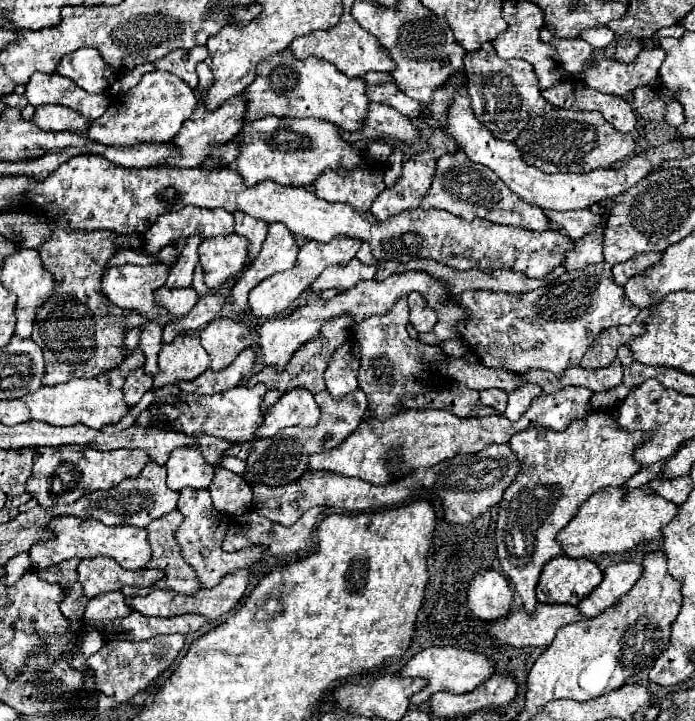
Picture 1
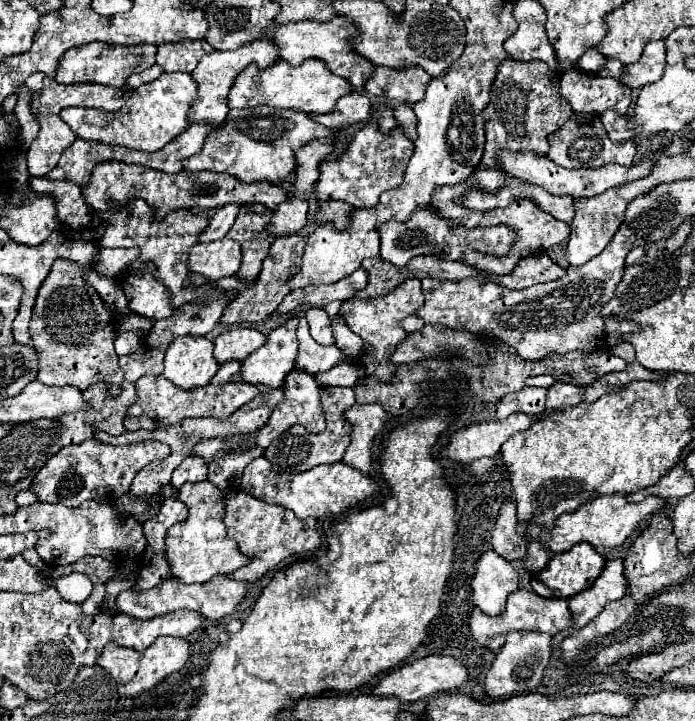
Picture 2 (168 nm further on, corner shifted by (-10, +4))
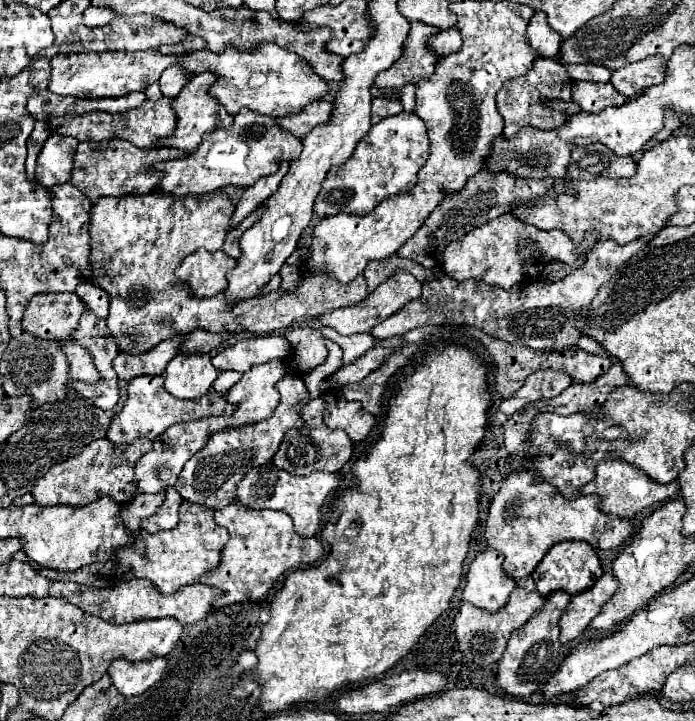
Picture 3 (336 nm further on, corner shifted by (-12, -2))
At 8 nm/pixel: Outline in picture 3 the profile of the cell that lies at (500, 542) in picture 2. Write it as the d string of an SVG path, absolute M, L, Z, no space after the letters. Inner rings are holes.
M518 469L504 479L498 493L492 497L484 537L492 549L504 555L502 569L518 581L530 575L550 547L560 541L586 541L594 549L614 549L622 545L632 533L632 521L602 515L598 503L600 499L596 499L596 495L568 501L556 491L556 487L538 481L538 471Z

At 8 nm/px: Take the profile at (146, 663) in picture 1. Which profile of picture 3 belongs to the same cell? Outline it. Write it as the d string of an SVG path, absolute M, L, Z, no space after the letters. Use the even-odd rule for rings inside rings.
M154 657L150 661L140 661L140 663L118 661L110 677L122 695L132 697L132 695L142 695L146 689L158 683L164 671L166 671L166 659Z

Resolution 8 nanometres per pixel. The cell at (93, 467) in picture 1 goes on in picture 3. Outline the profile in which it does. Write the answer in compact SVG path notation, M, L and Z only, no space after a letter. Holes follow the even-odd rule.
M108 439L92 441L88 447L82 449L80 455L66 459L60 465L54 465L42 479L36 481L32 487L32 495L38 505L52 507L52 505L72 505L84 507L98 497L112 497L116 503L126 503L136 493L136 479L134 479L134 465L152 447L150 439L136 439L136 443L116 445Z

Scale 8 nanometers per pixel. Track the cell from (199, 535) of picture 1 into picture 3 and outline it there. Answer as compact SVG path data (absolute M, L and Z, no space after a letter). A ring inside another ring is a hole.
M182 501L178 511L178 527L170 531L158 531L156 535L146 531L130 533L134 543L128 547L122 547L116 555L116 571L112 573L112 579L116 583L132 581L132 579L148 579L160 593L174 593L184 585L196 583L196 579L218 567L220 563L220 551L224 549L228 541L228 531L218 527L212 517L212 509L200 507L196 503Z

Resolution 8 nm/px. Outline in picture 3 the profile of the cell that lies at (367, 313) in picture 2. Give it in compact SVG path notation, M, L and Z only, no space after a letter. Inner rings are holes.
M396 271L394 275L390 275L390 279L386 279L384 283L380 283L380 287L376 287L376 291L368 293L366 299L362 299L360 303L348 305L348 307L340 307L328 315L320 315L318 321L326 327L336 329L340 335L352 335L352 333L366 333L370 331L374 325L378 325L380 321L384 321L386 317L390 317L394 311L402 309L408 301L412 301L414 297L420 295L422 283L418 279L414 279L410 273L406 271Z

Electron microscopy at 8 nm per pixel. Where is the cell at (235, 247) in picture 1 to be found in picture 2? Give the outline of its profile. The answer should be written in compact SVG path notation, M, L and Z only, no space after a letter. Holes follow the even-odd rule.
M224 237L222 241L212 243L196 243L188 251L188 267L190 271L206 277L208 281L216 281L226 275L236 275L242 261L242 247L238 241Z

